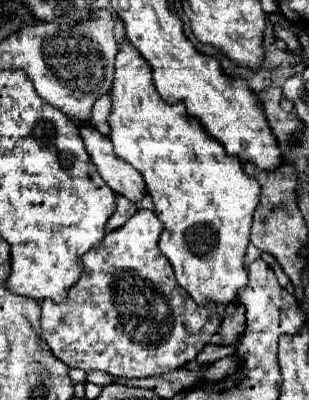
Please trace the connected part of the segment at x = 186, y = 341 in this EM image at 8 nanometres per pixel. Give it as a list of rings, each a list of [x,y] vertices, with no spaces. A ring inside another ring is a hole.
[[[137,210],[137,214],[123,228],[117,228],[117,230],[109,232],[99,246],[91,248],[83,256],[83,272],[81,272],[81,278],[69,290],[69,294],[67,294],[67,298],[63,302],[59,302],[59,304],[53,302],[53,300],[43,300],[41,302],[41,310],[43,310],[43,316],[41,316],[41,338],[49,344],[51,352],[59,360],[63,360],[69,368],[81,368],[85,372],[89,372],[89,370],[101,370],[101,372],[107,372],[107,374],[113,374],[113,376],[119,376],[119,378],[149,378],[149,376],[159,376],[159,374],[165,374],[165,372],[183,368],[187,362],[195,360],[195,356],[209,344],[211,336],[219,330],[221,316],[217,314],[217,306],[215,304],[199,306],[199,304],[195,304],[191,300],[191,296],[187,300],[187,292],[183,288],[179,288],[169,260],[159,250],[159,236],[161,236],[161,232],[163,232],[163,224],[159,222],[159,218],[157,218],[155,212],[151,212],[151,210]]]

